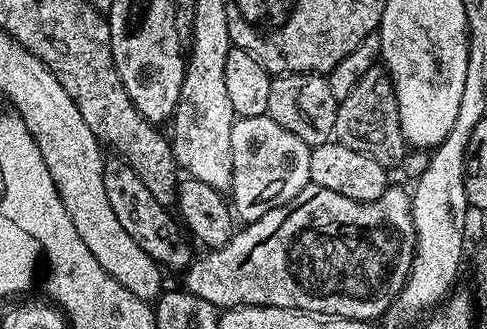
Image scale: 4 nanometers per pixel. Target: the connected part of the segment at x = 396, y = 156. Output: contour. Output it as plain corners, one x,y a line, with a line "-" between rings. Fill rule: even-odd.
379,65
368,69
360,81
356,81
356,89
348,93
338,104
334,139
343,143
348,149
356,149
356,153
364,153
364,157
372,157
387,169
397,168
407,153
408,144
400,129
400,109
396,105
396,93
385,67

